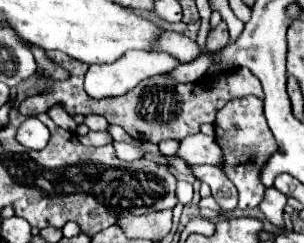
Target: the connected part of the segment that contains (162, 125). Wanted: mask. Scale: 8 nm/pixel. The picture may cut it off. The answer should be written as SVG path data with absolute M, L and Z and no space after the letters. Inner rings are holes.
M52 51L48 55L54 57L58 63L62 63L64 69L70 71L70 79L56 83L56 87L52 87L48 93L34 95L34 97L28 97L22 103L18 103L18 111L22 115L32 117L32 115L46 113L54 105L62 105L68 111L68 115L78 115L78 113L80 115L90 115L90 113L104 115L108 119L108 123L120 125L130 137L134 137L134 139L144 137L150 143L160 143L164 139L180 139L182 141L184 137L198 133L202 123L214 123L216 111L220 111L220 107L224 107L224 103L228 103L230 99L248 97L248 95L264 99L262 85L260 85L258 77L252 71L248 71L246 67L238 67L232 73L222 73L220 77L216 77L210 83L208 89L200 89L196 83L176 85L168 77L156 75L156 77L144 79L144 87L138 85L136 89L128 91L122 97L92 99L84 91L84 75L88 71L88 65L76 61L68 55L62 55L58 51Z

